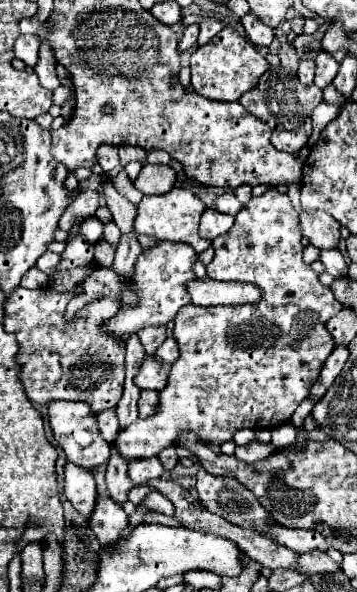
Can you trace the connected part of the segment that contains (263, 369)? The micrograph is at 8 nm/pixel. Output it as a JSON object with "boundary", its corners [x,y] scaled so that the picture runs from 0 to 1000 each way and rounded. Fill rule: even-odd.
{"boundary":[[[754,319],[737,333],[709,333],[658,363],[658,380],[630,397],[597,404],[602,434],[585,444],[580,465],[625,475],[714,478],[737,492],[737,505],[709,515],[630,515],[630,519],[546,519],[518,515],[490,535],[485,569],[501,583],[501,606],[479,617],[468,650],[445,664],[440,698],[417,708],[384,708],[345,725],[322,752],[339,772],[389,775],[429,772],[457,755],[490,748],[501,728],[546,728],[569,748],[613,755],[647,745],[653,731],[675,721],[759,725],[804,715],[838,681],[866,667],[877,644],[933,593],[933,569],[916,559],[916,542],[955,525],[955,512],[933,502],[927,488],[899,481],[888,461],[849,441],[843,387],[832,383],[838,363],[826,360],[810,329]]]}

